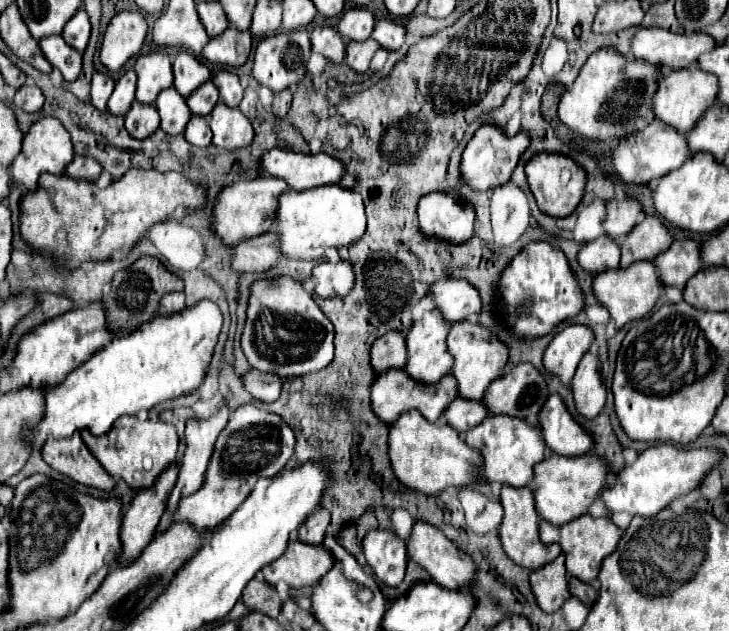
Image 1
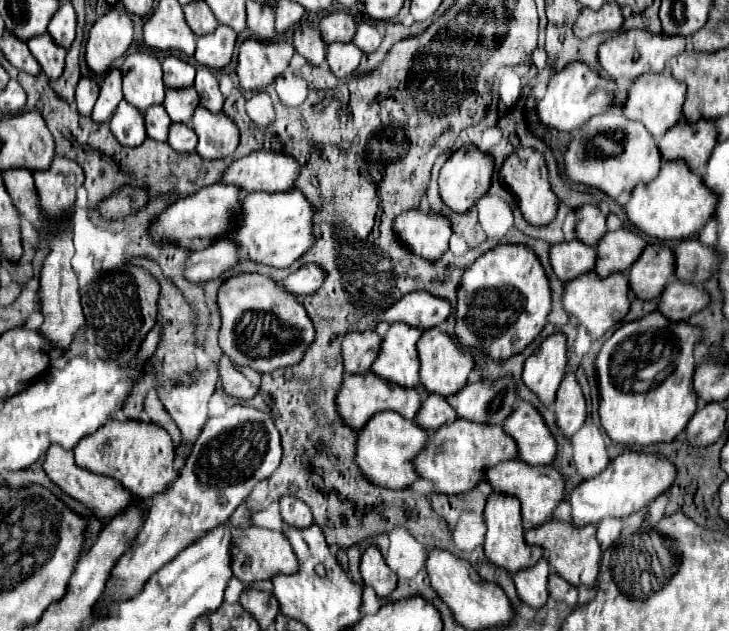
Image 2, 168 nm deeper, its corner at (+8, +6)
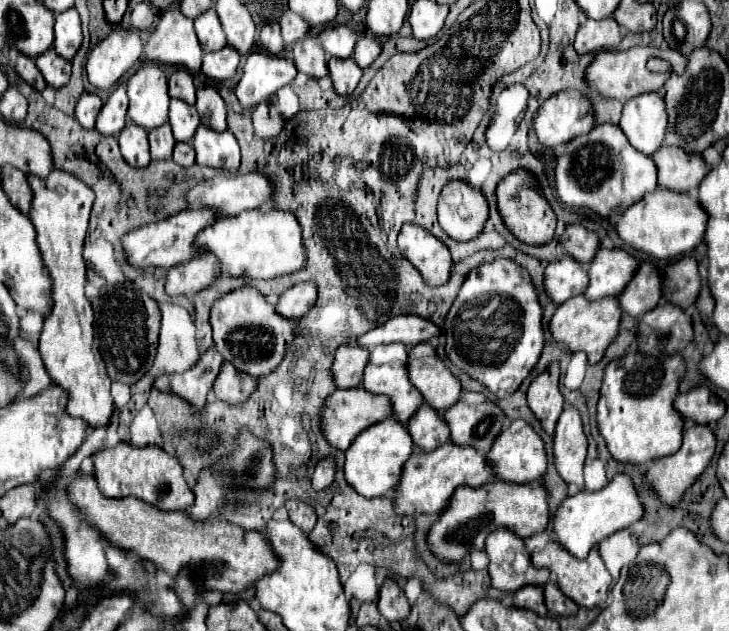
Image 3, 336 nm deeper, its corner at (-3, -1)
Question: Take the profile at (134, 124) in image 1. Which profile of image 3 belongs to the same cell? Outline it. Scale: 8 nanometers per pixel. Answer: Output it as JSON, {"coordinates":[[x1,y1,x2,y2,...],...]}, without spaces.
{"coordinates":[[129,121,125,129,119,133,119,145,125,161,131,167,147,167,151,157,149,157,149,139,147,139,147,129,135,125]]}

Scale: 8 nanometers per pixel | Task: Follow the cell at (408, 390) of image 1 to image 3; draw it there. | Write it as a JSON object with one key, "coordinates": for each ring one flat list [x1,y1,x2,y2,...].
{"coordinates":[[363,387,337,389,333,395,329,395,327,407,323,407,323,433,333,447,345,451,349,449,351,441,355,441,355,437,363,431,363,427,371,427,379,423,379,419,387,417,393,417,391,401,387,399,387,395,375,395,371,391,365,391]]}

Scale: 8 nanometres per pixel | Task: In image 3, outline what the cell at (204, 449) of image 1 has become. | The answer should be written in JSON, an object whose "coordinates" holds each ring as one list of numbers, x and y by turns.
{"coordinates":[[211,349,201,355,197,365,185,373,163,375,157,379,155,387,165,393,173,393,187,401,195,411,203,411,207,405,207,395,213,389,213,383,221,371,223,357]]}

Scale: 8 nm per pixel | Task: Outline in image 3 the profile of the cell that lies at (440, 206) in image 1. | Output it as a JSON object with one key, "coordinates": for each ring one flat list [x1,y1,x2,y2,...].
{"coordinates":[[403,225,399,233,399,251,407,257,431,285,443,285,449,279,453,259,445,243,435,239,427,229,419,225]]}

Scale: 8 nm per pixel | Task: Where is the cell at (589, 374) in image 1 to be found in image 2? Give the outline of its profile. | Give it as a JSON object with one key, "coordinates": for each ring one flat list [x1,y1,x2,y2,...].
{"coordinates":[[572,372,564,376,558,388,554,400,554,414,556,426,564,438,572,438,586,420,586,400]]}

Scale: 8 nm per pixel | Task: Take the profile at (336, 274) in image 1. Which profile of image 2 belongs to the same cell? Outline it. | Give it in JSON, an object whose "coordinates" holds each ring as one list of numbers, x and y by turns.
{"coordinates":[[304,264,294,274,286,276,282,286,284,286,284,290,288,290,296,298,300,298,300,296,314,294,320,288,322,280,324,280,324,270,322,268,318,268,316,264]]}

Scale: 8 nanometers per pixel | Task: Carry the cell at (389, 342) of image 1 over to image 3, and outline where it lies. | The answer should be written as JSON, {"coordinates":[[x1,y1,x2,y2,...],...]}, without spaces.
{"coordinates":[[339,345,333,363,333,375,339,389,359,387,363,383,363,371,369,363,369,351,357,345]]}

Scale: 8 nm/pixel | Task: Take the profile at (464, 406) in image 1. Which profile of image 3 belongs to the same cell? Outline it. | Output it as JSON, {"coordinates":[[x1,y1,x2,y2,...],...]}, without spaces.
{"coordinates":[[421,405,419,411,415,411,415,415,409,419,407,427,411,431,413,443,423,451,433,451,435,447,447,443,451,437,443,415,429,405]]}

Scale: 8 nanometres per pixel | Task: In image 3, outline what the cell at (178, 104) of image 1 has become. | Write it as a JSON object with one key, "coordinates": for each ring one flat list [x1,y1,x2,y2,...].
{"coordinates":[[165,123,165,125,149,131,149,143,151,143,151,157,153,159,171,159,173,145,175,145,171,125]]}

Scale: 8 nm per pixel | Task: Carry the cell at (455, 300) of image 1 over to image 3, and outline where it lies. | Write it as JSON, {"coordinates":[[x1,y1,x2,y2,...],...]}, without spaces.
{"coordinates":[[397,315,389,319,385,325,361,335,357,339,359,347,375,347,375,345,385,345,385,343,407,343,415,345,421,341,431,341,441,335,441,329,431,321,421,315]]}

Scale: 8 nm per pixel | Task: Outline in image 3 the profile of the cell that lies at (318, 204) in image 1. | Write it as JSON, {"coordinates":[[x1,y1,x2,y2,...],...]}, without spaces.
{"coordinates":[[275,207,269,211,251,209,235,217,219,217,199,233,197,245,201,247,201,253,215,253,221,261,221,271,229,271,235,277,249,275,251,279,275,279,297,273,307,263,301,223,295,213]]}

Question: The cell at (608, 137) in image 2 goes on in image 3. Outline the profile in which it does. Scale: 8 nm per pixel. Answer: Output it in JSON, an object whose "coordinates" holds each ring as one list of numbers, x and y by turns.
{"coordinates":[[595,125,591,133,575,137,567,149,557,155,555,189,567,207,587,207,603,217,619,219,627,207,657,189,657,167,651,155,629,145,619,125]]}

